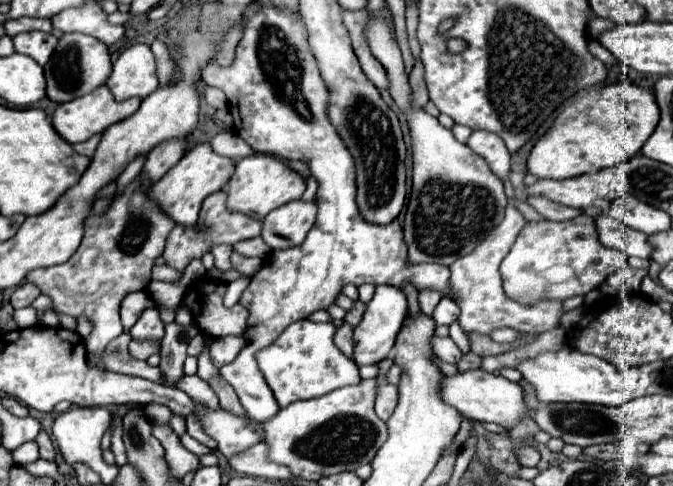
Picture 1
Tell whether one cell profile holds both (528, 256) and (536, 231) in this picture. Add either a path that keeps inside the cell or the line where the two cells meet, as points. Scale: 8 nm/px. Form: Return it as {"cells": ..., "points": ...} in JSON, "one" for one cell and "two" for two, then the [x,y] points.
{"cells":"one","points":[[532,254]]}

